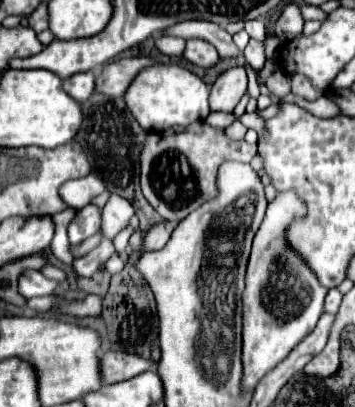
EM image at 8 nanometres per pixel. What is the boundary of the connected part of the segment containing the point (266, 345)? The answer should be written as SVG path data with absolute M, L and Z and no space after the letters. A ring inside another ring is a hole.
M286 191L278 193L276 199L268 205L266 217L254 237L248 271L246 271L246 289L242 295L244 301L244 347L242 347L242 389L254 391L258 381L270 373L288 353L316 327L322 311L326 287L318 283L314 273L306 263L286 245L284 231L288 223L298 215L304 215L304 203L296 193Z

